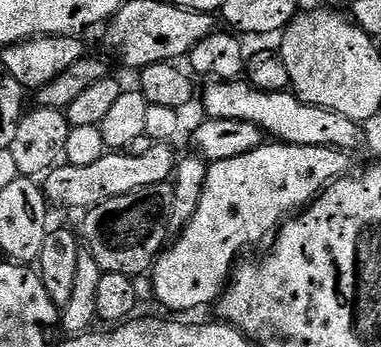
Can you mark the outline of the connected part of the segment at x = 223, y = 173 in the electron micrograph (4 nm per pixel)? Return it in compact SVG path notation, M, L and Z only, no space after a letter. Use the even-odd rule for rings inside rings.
M262 144L259 148L231 160L212 163L195 214L191 216L185 229L158 254L153 264L151 279L153 278L154 296L169 310L197 310L200 306L211 305L212 302L214 305L225 293L235 263L244 255L241 253L248 246L259 245L265 237L268 239L276 235L283 220L294 212L304 210L330 182L346 177L350 173L349 157L346 151L338 150L335 146Z

